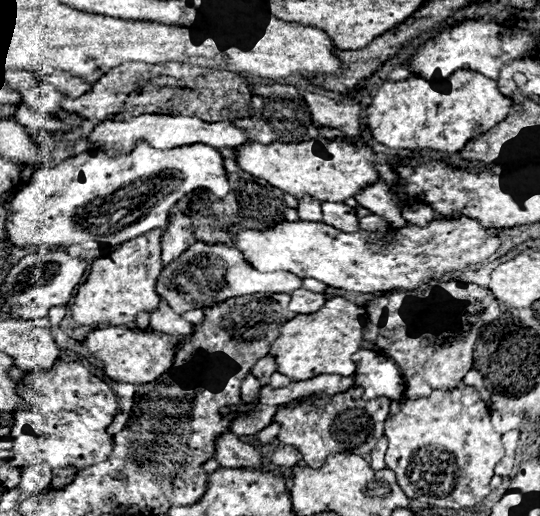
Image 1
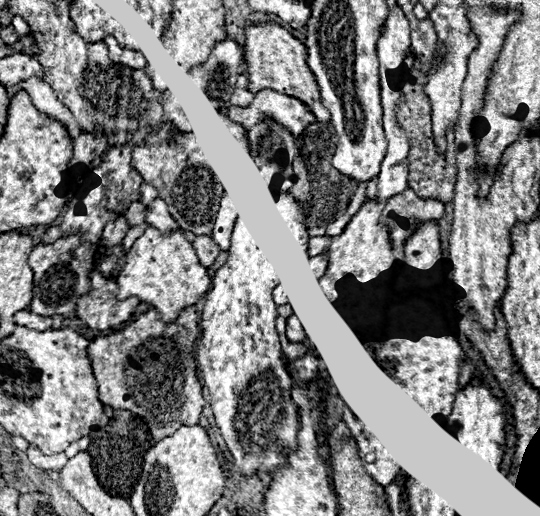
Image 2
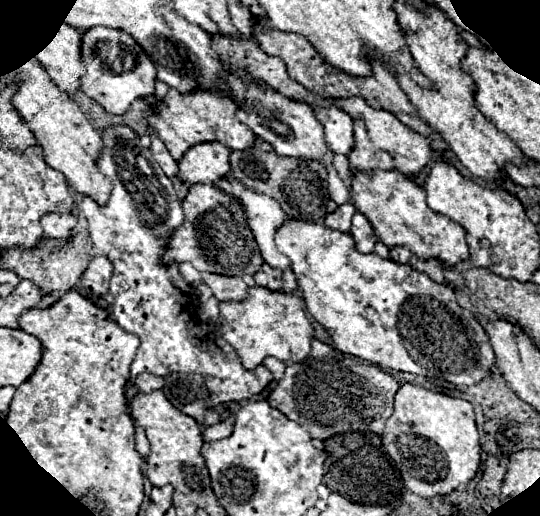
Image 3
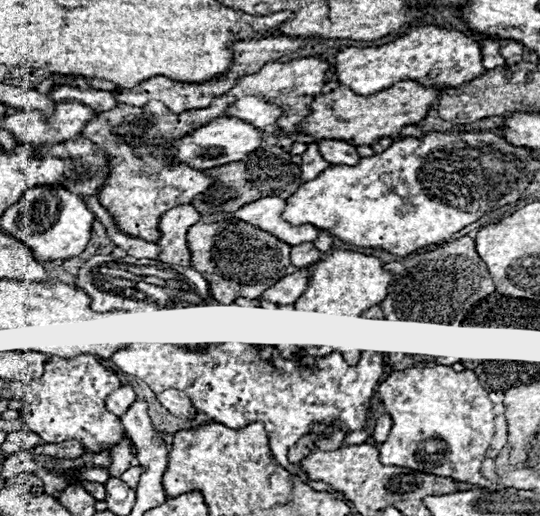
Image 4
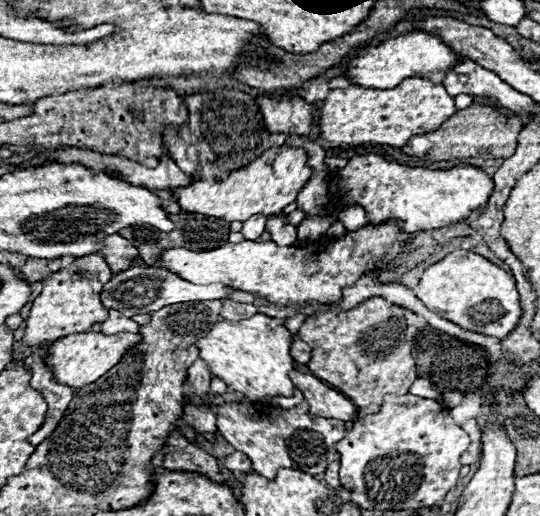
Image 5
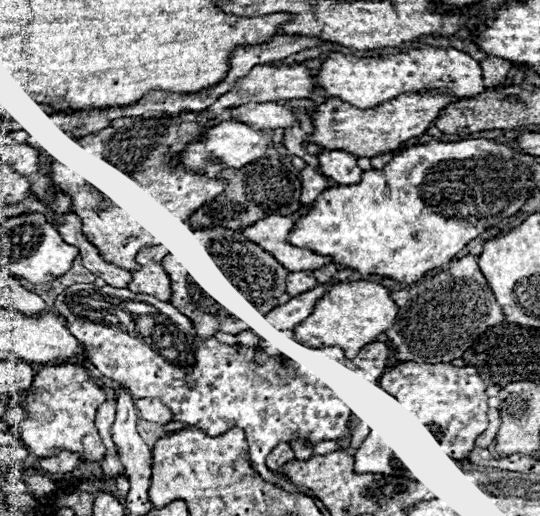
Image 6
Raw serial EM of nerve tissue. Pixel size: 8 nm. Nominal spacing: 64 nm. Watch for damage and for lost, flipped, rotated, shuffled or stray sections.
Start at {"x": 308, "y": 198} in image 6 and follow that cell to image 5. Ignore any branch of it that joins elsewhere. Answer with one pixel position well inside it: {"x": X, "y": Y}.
{"x": 253, "y": 227}

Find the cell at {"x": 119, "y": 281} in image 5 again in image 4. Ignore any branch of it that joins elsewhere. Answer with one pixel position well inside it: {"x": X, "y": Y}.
{"x": 266, "y": 213}

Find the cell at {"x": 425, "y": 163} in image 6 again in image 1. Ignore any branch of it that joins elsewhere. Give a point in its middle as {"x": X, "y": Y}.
{"x": 368, "y": 261}

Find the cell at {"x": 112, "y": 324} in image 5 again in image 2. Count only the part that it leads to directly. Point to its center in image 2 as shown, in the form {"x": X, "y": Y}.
{"x": 241, "y": 97}

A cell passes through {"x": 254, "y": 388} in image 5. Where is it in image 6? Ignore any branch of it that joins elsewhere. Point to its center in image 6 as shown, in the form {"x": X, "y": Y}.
{"x": 353, "y": 315}

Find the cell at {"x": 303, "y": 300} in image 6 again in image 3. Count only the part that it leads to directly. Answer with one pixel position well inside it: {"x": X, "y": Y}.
{"x": 234, "y": 289}

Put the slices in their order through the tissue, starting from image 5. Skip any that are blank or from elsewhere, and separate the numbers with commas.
5, 1, 2, 3, 4, 6

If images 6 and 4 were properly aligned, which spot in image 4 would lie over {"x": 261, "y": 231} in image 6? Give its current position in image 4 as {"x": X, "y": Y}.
{"x": 265, "y": 212}

